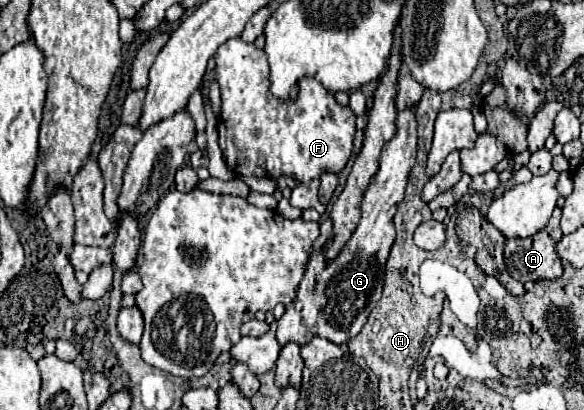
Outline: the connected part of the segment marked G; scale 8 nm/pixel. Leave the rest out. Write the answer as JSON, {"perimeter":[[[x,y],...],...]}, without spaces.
{"perimeter":[[[404,108],[396,116],[396,134],[382,148],[380,170],[370,182],[366,196],[360,204],[360,224],[354,230],[352,238],[346,242],[344,250],[332,260],[324,260],[324,250],[318,250],[308,264],[308,270],[298,286],[298,296],[292,304],[286,306],[284,316],[278,320],[276,342],[284,346],[286,342],[306,344],[314,336],[322,336],[334,344],[350,342],[366,324],[368,314],[372,312],[378,296],[382,294],[382,272],[386,258],[394,244],[394,224],[392,218],[396,208],[404,200],[404,188],[408,184],[410,170],[416,164],[418,150],[418,124],[416,110]]]}

